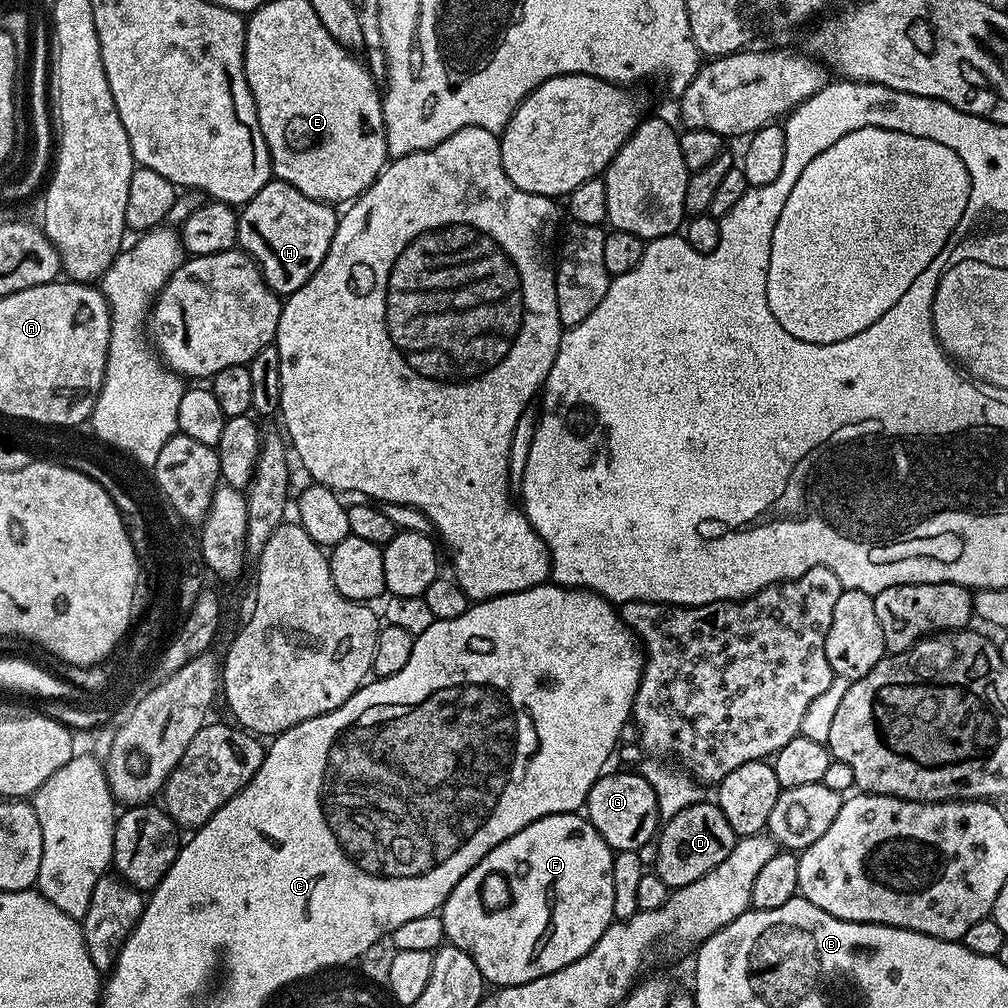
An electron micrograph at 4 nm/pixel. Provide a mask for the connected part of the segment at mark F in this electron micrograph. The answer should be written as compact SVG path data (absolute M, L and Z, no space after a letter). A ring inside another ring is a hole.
M563 812L562 814L543 816L530 822L530 826L518 830L518 834L514 834L510 838L506 838L506 842L494 846L494 850L490 850L490 854L486 854L486 858L482 858L482 862L478 862L478 866L474 866L474 870L470 870L470 874L466 874L462 878L462 882L458 882L458 886L454 886L454 890L446 898L443 908L438 913L442 918L445 941L458 946L458 950L466 950L466 954L470 954L470 958L474 958L478 970L482 970L485 981L489 985L496 984L492 986L500 988L534 982L534 978L554 974L554 970L562 970L566 966L570 966L570 962L578 962L578 958L582 958L582 954L586 954L590 950L590 946L594 946L594 942L598 942L598 938L602 938L602 934L606 934L608 927L614 923L613 855L611 846L604 841L602 834L598 834L598 830L588 821L587 815Z

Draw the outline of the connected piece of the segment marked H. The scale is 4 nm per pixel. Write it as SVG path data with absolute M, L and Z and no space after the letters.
M273 178L239 209L236 239L243 252L260 268L269 290L287 298L322 266L334 238L337 219L338 212L333 205L306 198L302 190L294 190L294 186Z

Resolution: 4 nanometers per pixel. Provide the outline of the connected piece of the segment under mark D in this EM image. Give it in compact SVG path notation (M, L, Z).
M701 802L694 806L686 806L674 818L663 821L654 840L656 848L656 865L654 871L662 882L666 882L669 890L682 886L690 886L690 882L698 882L710 870L718 866L718 862L726 859L726 854L734 850L737 842L736 831L726 822L726 814L714 802Z

